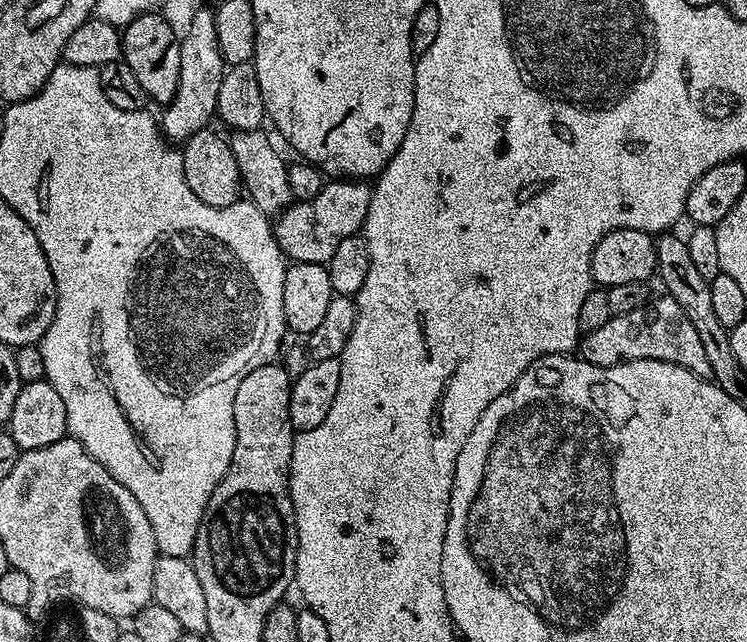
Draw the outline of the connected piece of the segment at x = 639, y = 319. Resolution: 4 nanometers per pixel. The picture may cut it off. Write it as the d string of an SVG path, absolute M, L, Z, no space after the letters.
M660 294L657 300L649 299L638 310L630 310L630 314L614 314L598 330L583 333L578 341L578 356L603 368L623 364L625 360L661 360L682 366L696 376L708 378L712 374L706 350L694 331L694 322L682 314L682 306L667 294Z

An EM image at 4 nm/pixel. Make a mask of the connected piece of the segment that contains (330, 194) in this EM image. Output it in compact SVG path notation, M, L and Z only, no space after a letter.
M332 178L312 200L296 200L275 217L274 231L280 251L289 261L327 265L342 238L357 235L364 227L372 188L360 178Z

